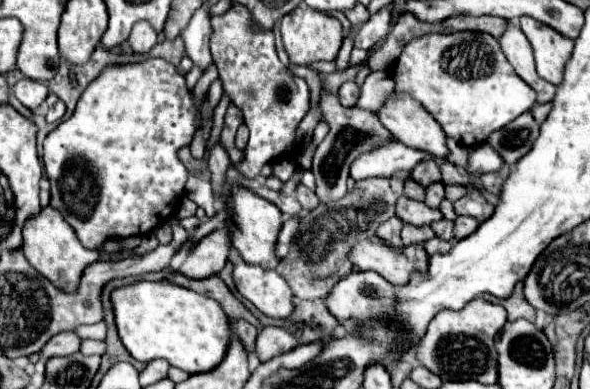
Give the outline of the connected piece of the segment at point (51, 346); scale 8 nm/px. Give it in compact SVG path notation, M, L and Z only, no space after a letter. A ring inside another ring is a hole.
M64 331L64 333L58 333L54 335L42 349L42 353L46 357L56 357L56 355L72 355L76 351L80 351L80 343L82 339L76 335L76 333L70 333L70 331Z

